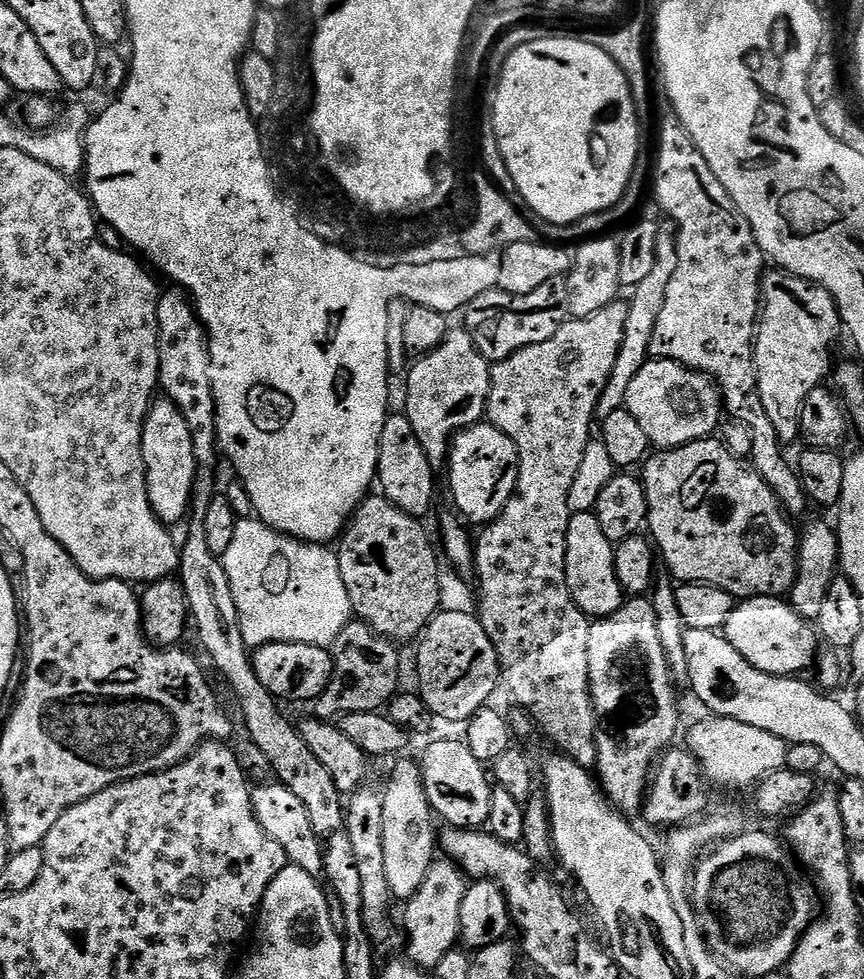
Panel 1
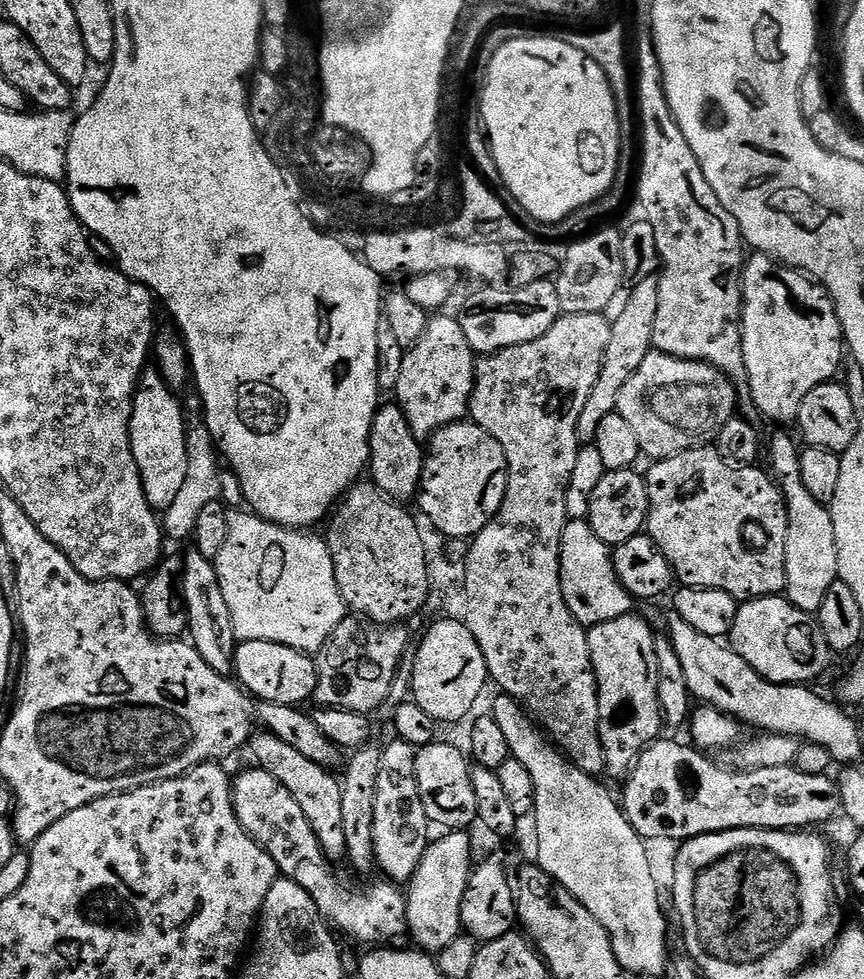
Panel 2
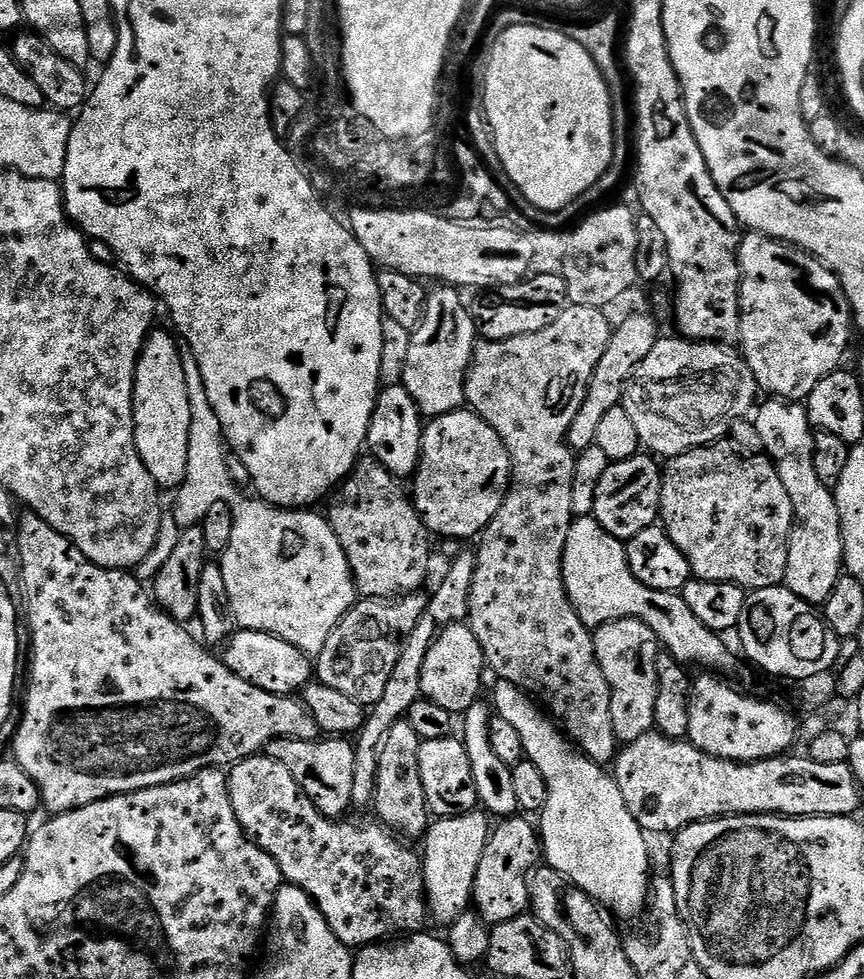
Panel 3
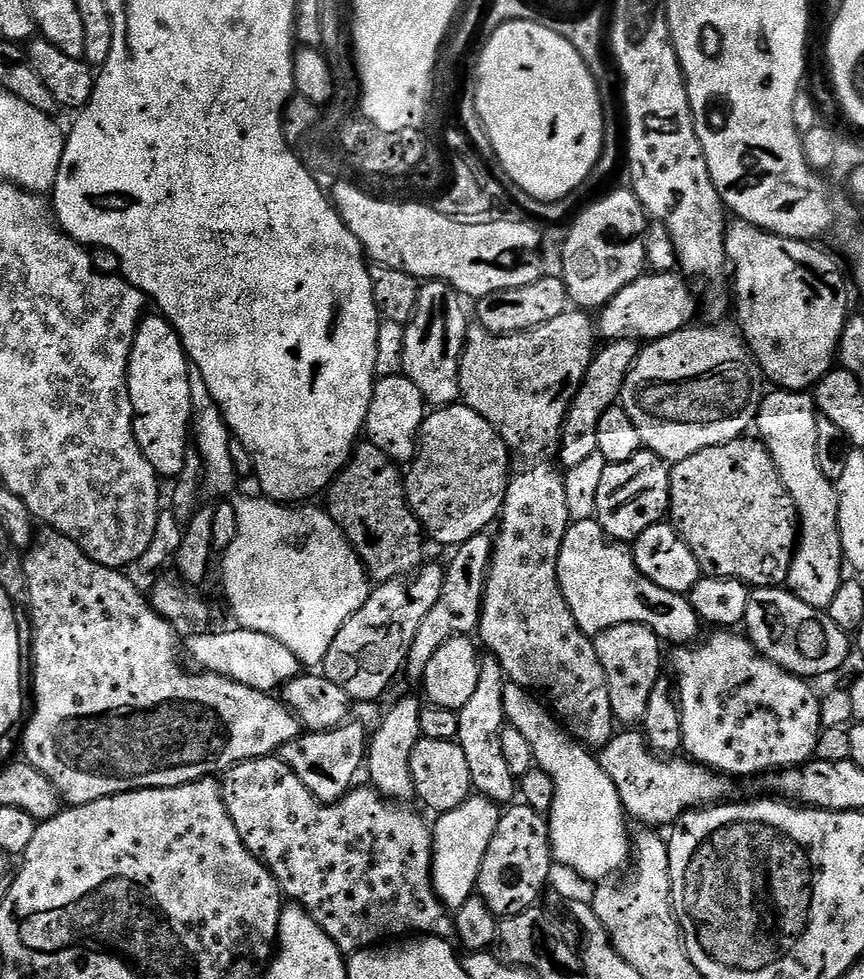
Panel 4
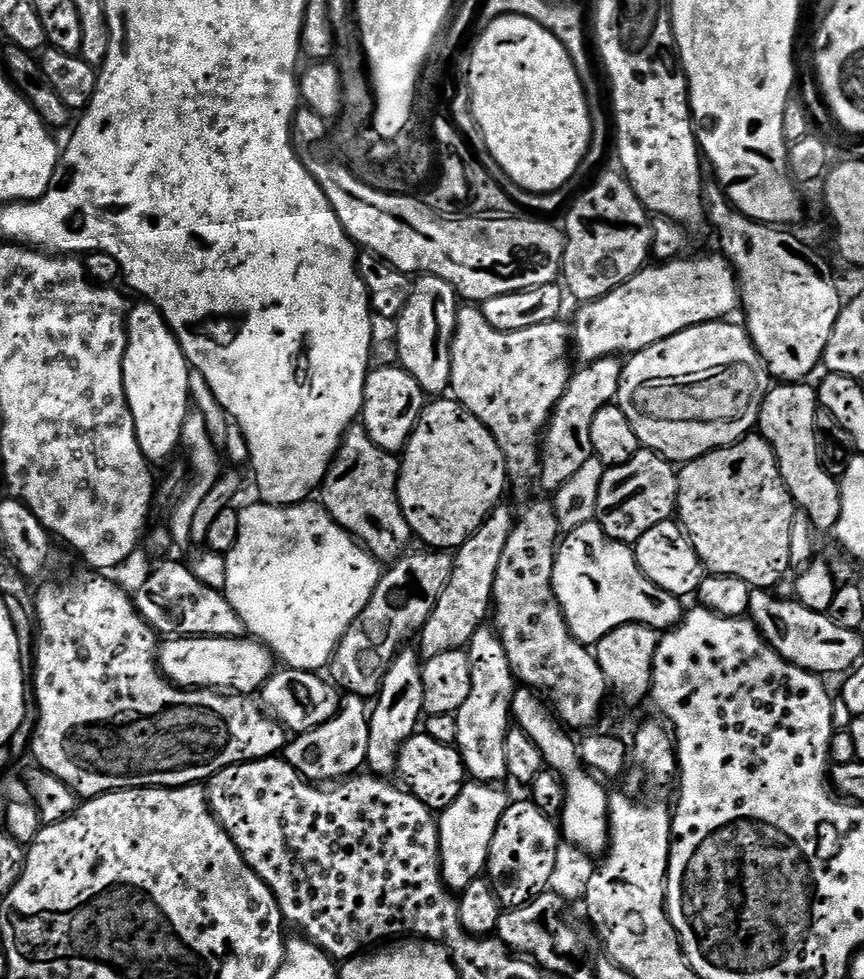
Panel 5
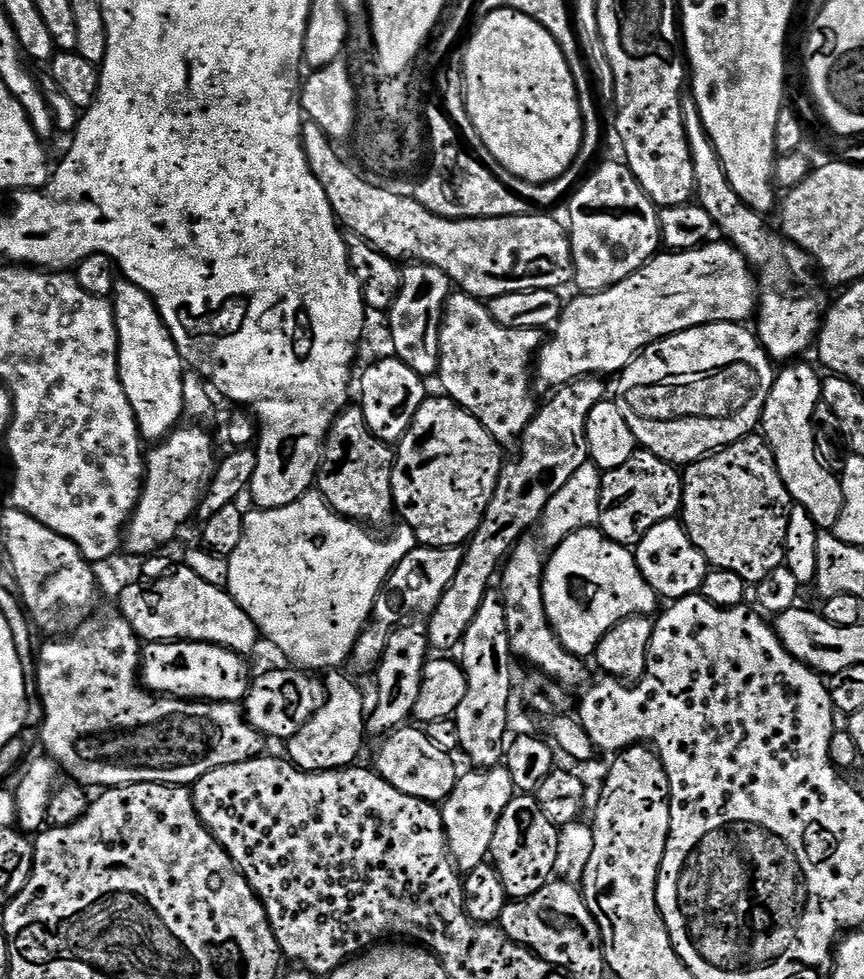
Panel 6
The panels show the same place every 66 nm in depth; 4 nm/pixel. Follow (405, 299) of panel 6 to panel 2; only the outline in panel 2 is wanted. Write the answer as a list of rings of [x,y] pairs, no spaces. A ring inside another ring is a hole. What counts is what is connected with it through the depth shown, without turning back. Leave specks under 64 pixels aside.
[[[433,315],[420,339],[407,349],[396,380],[399,401],[408,415],[414,434],[431,437],[447,424],[455,424],[469,415],[472,391],[476,385],[477,353],[473,352],[459,319]]]

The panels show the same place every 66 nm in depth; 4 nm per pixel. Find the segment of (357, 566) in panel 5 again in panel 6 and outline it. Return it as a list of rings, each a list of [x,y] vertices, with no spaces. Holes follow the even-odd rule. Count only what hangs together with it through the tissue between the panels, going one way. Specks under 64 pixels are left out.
[[[316,490],[298,498],[298,502],[290,502],[290,506],[245,511],[242,542],[238,542],[234,554],[227,557],[226,591],[250,614],[252,625],[261,637],[268,639],[288,659],[285,661],[304,670],[343,669],[343,664],[351,661],[354,646],[372,618],[376,599],[388,575],[416,544],[416,535],[410,526],[401,523],[399,527],[388,541],[379,540],[368,533],[371,531],[363,523],[337,514]]]

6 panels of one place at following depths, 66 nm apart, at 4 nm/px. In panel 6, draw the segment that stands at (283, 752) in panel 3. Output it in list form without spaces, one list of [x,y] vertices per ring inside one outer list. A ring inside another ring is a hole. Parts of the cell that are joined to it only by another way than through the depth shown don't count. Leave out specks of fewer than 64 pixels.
[[[332,670],[327,673],[328,681],[323,681],[322,688],[326,695],[323,697],[320,709],[286,742],[287,759],[292,761],[295,768],[301,768],[304,772],[333,772],[339,768],[350,768],[357,763],[360,751],[364,748],[364,736],[366,737],[366,704],[364,708],[364,696],[360,688],[345,673],[340,670]]]

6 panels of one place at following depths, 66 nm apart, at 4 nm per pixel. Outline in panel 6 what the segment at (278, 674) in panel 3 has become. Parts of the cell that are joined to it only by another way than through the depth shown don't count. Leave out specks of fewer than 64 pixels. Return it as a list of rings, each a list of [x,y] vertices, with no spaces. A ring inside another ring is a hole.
[[[166,640],[148,642],[140,653],[140,678],[147,691],[158,696],[172,696],[176,700],[206,700],[213,704],[235,704],[243,701],[252,685],[253,677],[248,676],[248,664],[243,655],[226,650],[217,644],[203,644],[193,640]]]

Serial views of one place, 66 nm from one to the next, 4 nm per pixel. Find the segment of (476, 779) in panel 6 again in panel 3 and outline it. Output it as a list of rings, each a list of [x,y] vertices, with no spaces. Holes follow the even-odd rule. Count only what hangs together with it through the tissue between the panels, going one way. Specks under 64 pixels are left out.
[[[480,810],[461,816],[446,816],[437,819],[423,837],[424,894],[428,898],[431,919],[441,920],[441,925],[450,925],[462,912],[469,911],[478,862],[482,862],[482,850],[486,850],[490,835],[487,819],[489,817]]]

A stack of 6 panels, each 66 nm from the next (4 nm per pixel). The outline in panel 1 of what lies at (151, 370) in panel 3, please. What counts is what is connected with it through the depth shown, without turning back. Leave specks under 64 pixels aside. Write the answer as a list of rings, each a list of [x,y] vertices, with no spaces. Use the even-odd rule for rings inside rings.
[[[167,398],[153,399],[144,419],[142,430],[142,458],[146,466],[148,497],[154,514],[165,526],[173,526],[189,515],[192,503],[192,487],[196,484],[196,459],[194,442],[190,438],[190,426],[186,418]]]

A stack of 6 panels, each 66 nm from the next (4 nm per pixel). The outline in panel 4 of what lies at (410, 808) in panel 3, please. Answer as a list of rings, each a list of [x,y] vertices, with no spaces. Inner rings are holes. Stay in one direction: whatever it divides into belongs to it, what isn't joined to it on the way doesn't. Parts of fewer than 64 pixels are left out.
[[[404,696],[397,704],[392,704],[388,708],[388,713],[380,720],[380,725],[376,728],[376,733],[371,733],[368,741],[368,750],[366,753],[366,776],[370,779],[371,787],[375,788],[385,800],[393,802],[408,802],[416,796],[416,787],[414,778],[410,774],[410,754],[414,746],[422,738],[420,734],[420,709],[421,701],[418,702],[412,696]]]

